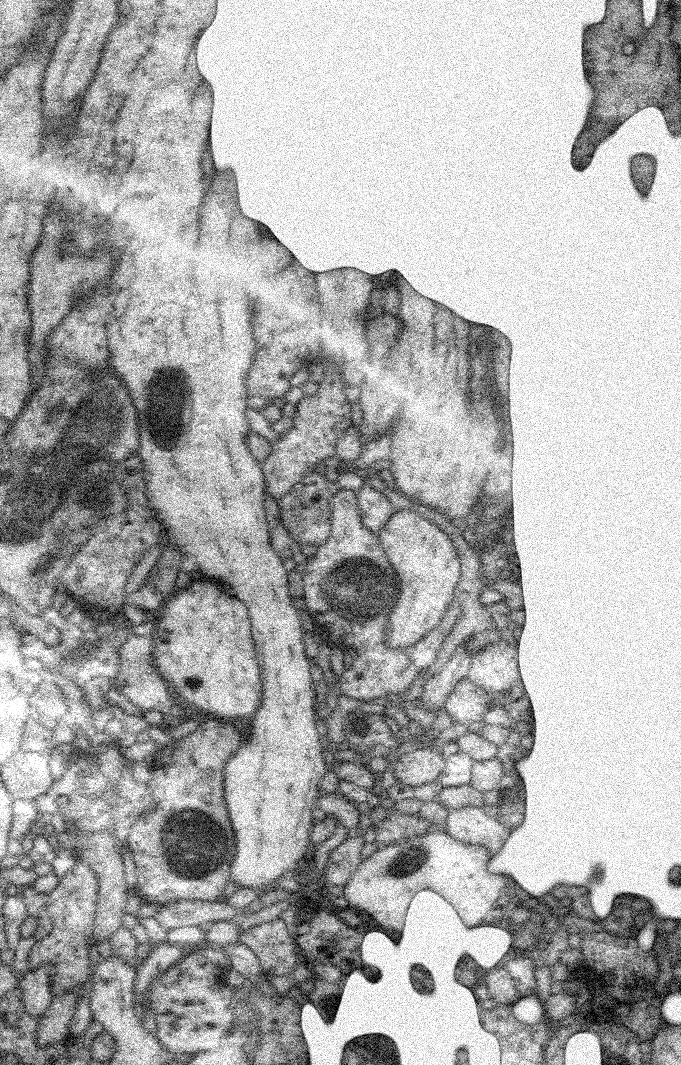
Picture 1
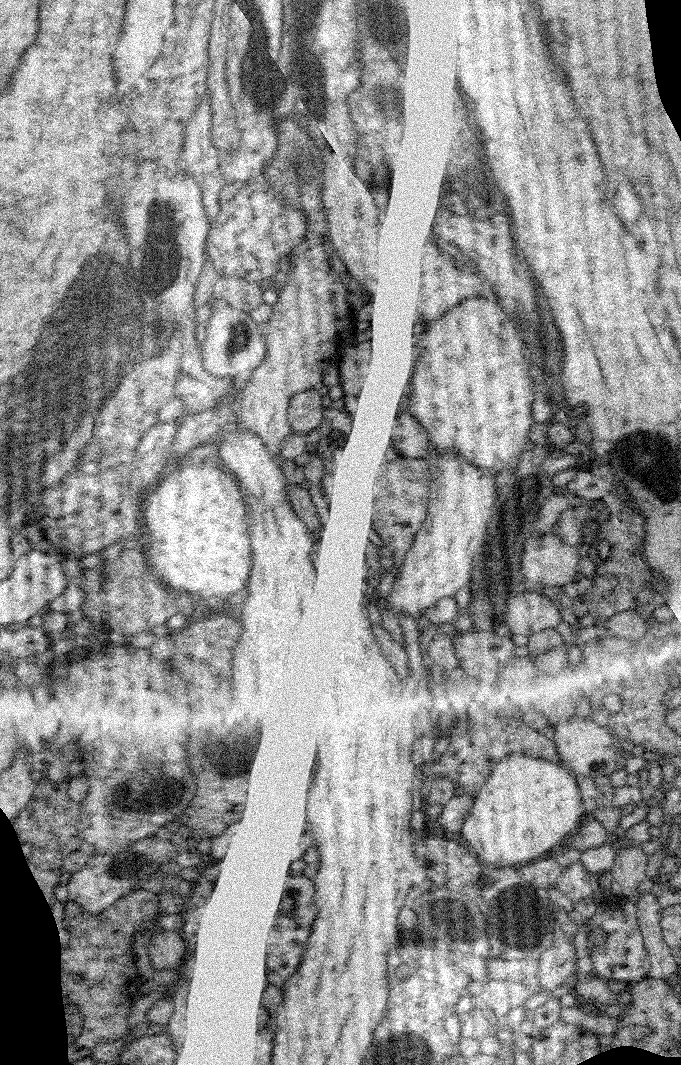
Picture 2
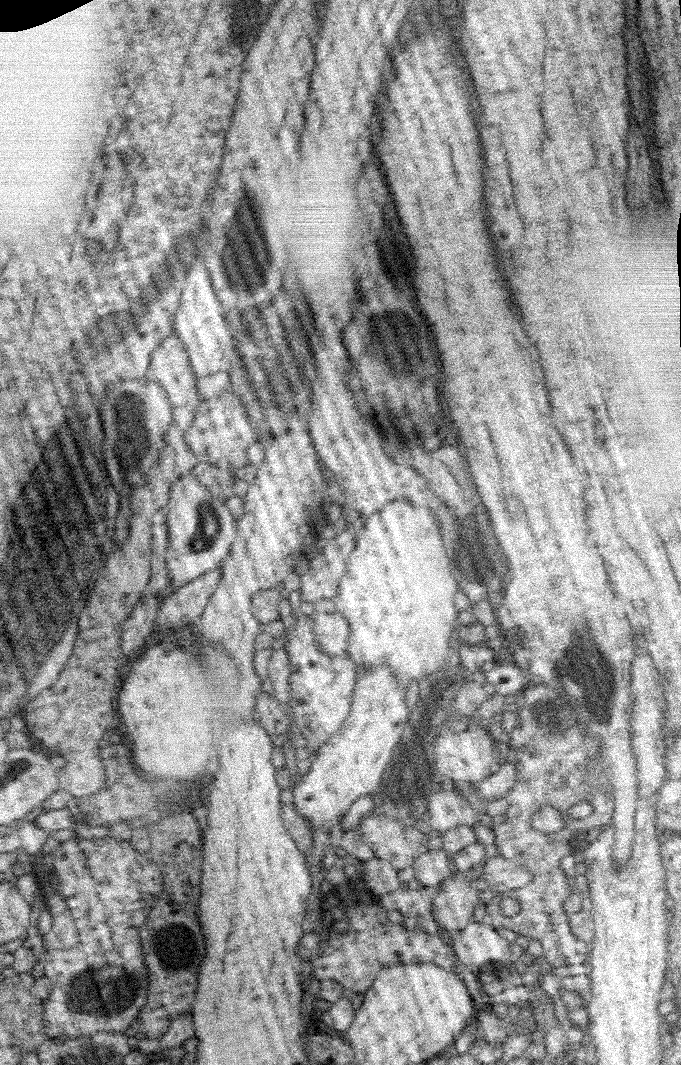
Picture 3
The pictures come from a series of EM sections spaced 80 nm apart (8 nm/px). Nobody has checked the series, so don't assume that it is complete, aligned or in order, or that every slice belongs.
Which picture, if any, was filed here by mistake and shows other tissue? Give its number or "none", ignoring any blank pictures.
none

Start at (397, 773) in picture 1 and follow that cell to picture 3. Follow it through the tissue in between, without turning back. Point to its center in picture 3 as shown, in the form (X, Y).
(391, 840)

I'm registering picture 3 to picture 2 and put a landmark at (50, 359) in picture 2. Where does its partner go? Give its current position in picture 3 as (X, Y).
(24, 549)

